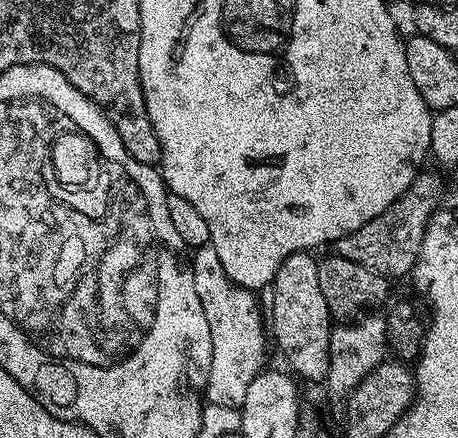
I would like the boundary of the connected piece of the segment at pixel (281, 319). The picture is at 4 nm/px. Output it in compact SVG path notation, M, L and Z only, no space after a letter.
M310 252L294 253L277 267L277 275L269 286L271 293L271 317L269 313L269 333L273 338L273 345L283 352L283 357L288 361L290 372L296 378L304 377L307 381L322 382L329 371L329 339L333 328L333 318L329 307L325 303L325 295L321 295L321 283L317 283L319 261Z

